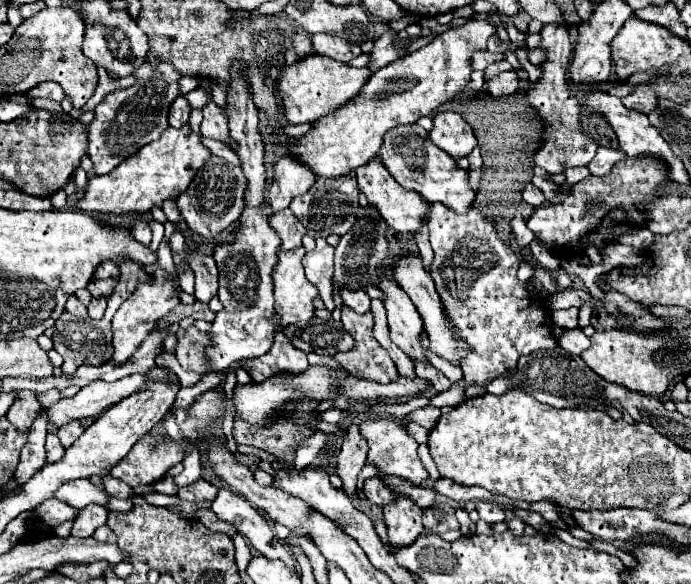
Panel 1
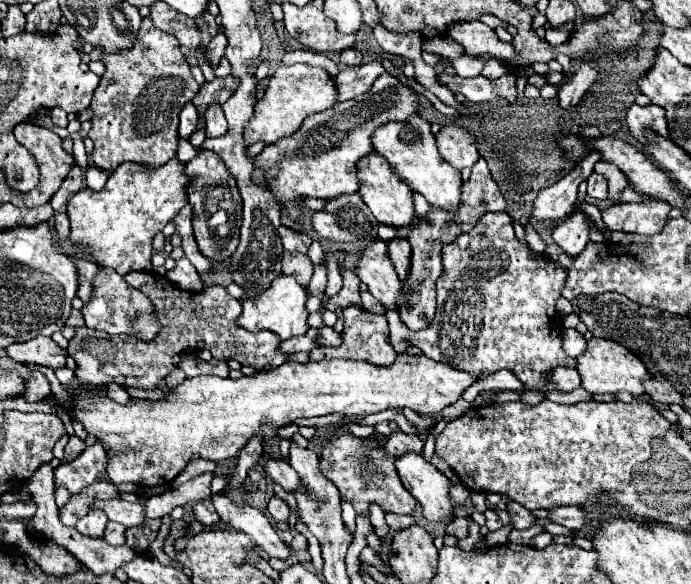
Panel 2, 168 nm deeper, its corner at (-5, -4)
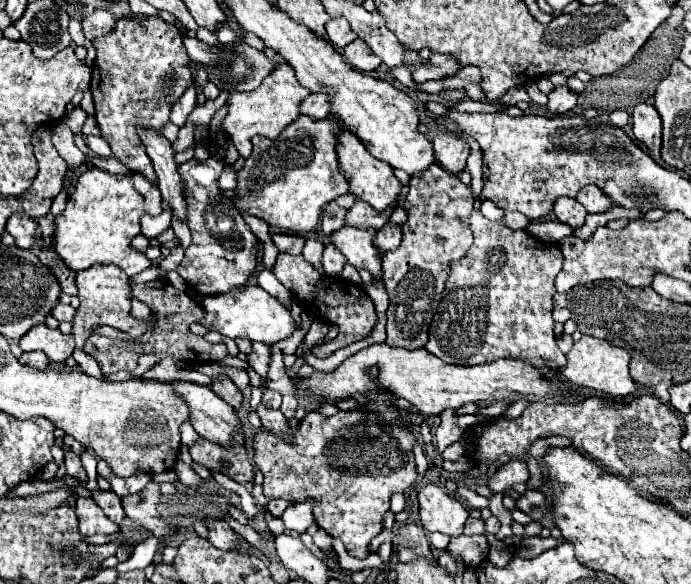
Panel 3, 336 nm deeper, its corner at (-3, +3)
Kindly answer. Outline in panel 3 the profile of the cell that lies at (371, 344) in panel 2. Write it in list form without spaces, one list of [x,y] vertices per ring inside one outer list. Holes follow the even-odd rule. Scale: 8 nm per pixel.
[[[278,253],[278,259],[276,259],[272,271],[274,271],[276,279],[286,289],[296,293],[298,301],[302,303],[302,307],[308,313],[312,313],[316,317],[324,317],[328,323],[336,323],[338,325],[340,333],[338,333],[336,339],[332,339],[328,343],[322,343],[322,345],[316,345],[312,349],[312,353],[316,357],[328,357],[336,349],[342,349],[346,345],[352,345],[354,341],[362,341],[362,339],[372,335],[372,331],[376,327],[376,321],[378,321],[378,315],[376,315],[376,309],[374,309],[374,303],[370,301],[370,297],[366,295],[366,291],[362,287],[346,283],[346,281],[340,281],[340,279],[334,279],[334,277],[318,275],[314,271],[314,267],[302,255]]]

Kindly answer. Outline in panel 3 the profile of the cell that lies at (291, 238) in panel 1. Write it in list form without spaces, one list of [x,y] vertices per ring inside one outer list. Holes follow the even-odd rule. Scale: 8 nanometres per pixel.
[[[276,233],[272,235],[274,245],[278,247],[278,251],[290,253],[290,255],[300,255],[302,247],[304,247],[304,237],[302,235],[288,235],[288,233]]]

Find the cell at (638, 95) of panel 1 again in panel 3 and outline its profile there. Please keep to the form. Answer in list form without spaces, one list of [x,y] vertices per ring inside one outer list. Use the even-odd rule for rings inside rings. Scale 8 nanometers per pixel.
[[[638,103],[632,111],[634,137],[646,145],[652,155],[660,155],[662,147],[662,119],[654,105]]]

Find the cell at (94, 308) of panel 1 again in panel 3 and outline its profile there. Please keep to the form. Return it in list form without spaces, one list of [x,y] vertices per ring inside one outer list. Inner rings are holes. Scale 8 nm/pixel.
[[[92,265],[92,267],[76,273],[76,285],[78,285],[80,307],[78,307],[74,323],[72,323],[74,325],[72,335],[76,339],[78,349],[86,343],[86,339],[90,337],[90,333],[96,325],[110,325],[110,327],[116,327],[120,331],[126,331],[132,337],[140,337],[146,333],[148,323],[136,319],[130,313],[132,297],[130,297],[128,275],[124,275],[124,271],[120,271],[120,267],[116,267],[116,265]]]

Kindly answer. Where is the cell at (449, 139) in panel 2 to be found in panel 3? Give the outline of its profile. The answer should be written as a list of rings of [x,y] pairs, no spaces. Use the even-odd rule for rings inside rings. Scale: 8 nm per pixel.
[[[442,133],[432,141],[432,145],[436,151],[436,161],[444,171],[458,175],[466,167],[466,159],[470,155],[470,145],[464,139],[460,139],[458,135]]]

